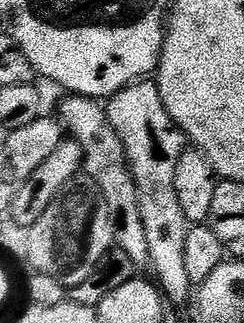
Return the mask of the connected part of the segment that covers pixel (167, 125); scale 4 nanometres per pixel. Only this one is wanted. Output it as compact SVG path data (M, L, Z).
M154 81L132 83L107 100L110 125L118 133L128 158L128 168L138 189L138 209L142 209L142 225L146 225L146 246L150 249L150 271L153 271L165 300L169 304L184 303L194 295L194 284L186 274L186 233L190 226L174 193L174 172L178 157L186 150L186 136L162 105L162 93Z

